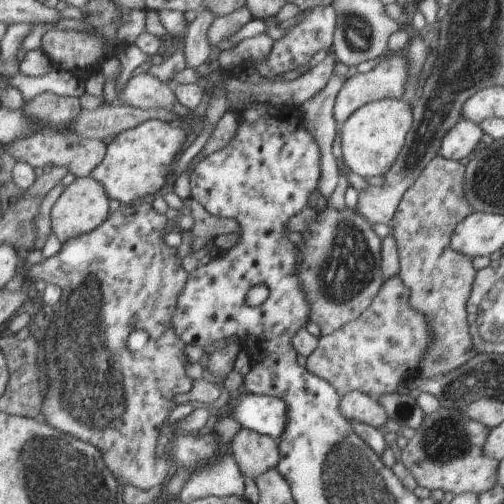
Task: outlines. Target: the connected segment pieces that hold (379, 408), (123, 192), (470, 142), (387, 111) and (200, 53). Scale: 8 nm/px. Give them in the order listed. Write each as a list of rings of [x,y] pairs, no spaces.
[[[356,390],[343,395],[339,409],[347,419],[358,420],[377,429],[384,429],[388,420],[384,407],[363,391]]]
[[[150,119],[136,128],[126,129],[117,134],[107,146],[102,162],[92,170],[90,177],[103,183],[104,190],[112,200],[118,200],[122,206],[135,204],[135,201],[148,194],[156,194],[170,172],[170,164],[186,140],[186,132],[178,124]]]
[[[464,119],[464,122],[458,122],[452,130],[448,130],[444,142],[440,144],[440,155],[453,161],[462,160],[474,150],[482,136],[485,134],[482,134],[480,126]]]
[[[384,98],[361,106],[339,126],[342,158],[347,168],[362,178],[386,174],[398,160],[410,126],[412,106],[403,98]]]
[[[200,10],[197,12],[195,20],[188,25],[183,47],[186,68],[200,68],[210,57],[208,30],[216,18],[217,16],[214,16],[210,10]]]

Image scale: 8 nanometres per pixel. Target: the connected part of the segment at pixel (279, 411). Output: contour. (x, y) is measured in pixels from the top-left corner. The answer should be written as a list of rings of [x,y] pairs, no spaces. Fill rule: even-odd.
[[[259,392],[240,394],[230,402],[231,416],[240,422],[241,428],[256,430],[278,442],[286,428],[286,404],[280,397]]]

